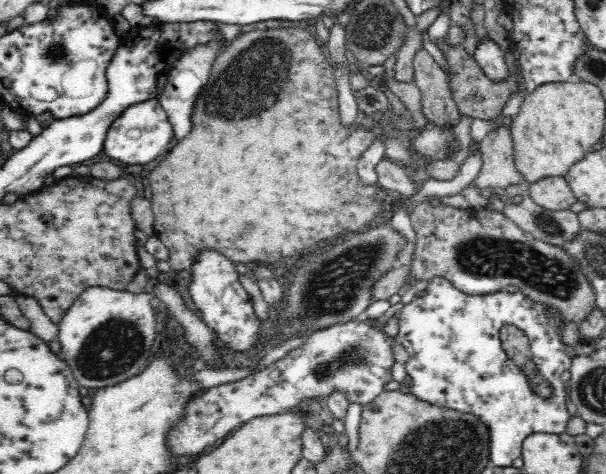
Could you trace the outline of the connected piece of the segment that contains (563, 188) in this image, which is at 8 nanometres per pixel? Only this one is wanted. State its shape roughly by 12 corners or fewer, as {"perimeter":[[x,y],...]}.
{"perimeter":[[564,176],[529,183],[529,196],[548,210],[577,201]]}

